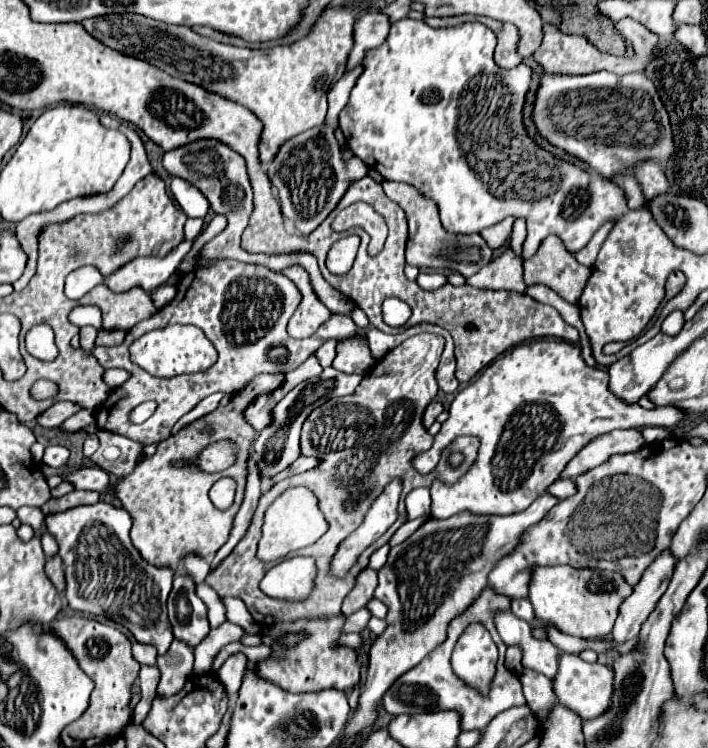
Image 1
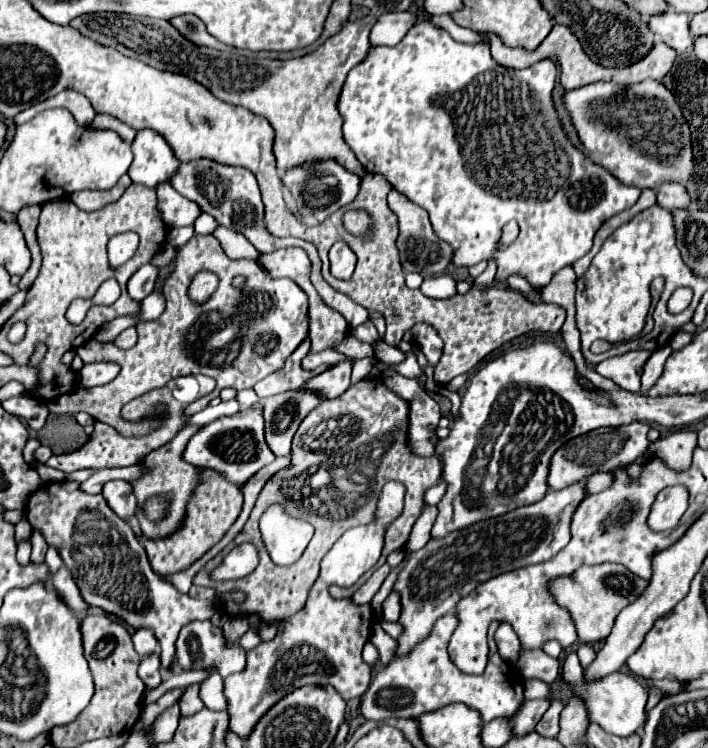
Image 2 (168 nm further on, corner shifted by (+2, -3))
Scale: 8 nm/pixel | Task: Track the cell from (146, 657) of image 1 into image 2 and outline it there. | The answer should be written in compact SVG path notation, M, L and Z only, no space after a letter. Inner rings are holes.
M147 629L135 631L133 643L135 643L135 651L137 651L141 657L147 657L147 655L151 655L151 653L157 653L157 639L155 639L155 635L151 635L151 631L147 631Z

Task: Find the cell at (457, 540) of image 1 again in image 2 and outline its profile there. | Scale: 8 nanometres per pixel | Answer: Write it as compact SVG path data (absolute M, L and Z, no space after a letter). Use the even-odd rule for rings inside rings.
M585 481L561 491L549 491L533 505L451 531L441 539L429 539L423 549L407 553L405 567L399 571L393 585L393 591L401 595L399 623L403 625L403 633L397 639L395 659L409 655L421 641L425 641L431 635L435 621L451 613L479 583L485 583L499 573L555 557L571 539L571 511L575 511L585 497L583 483Z

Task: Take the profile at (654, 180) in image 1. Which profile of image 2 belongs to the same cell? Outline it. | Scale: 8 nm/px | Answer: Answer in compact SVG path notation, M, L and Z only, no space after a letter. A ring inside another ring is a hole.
M663 183L657 193L657 205L663 209L685 209L689 207L689 195L681 183Z

